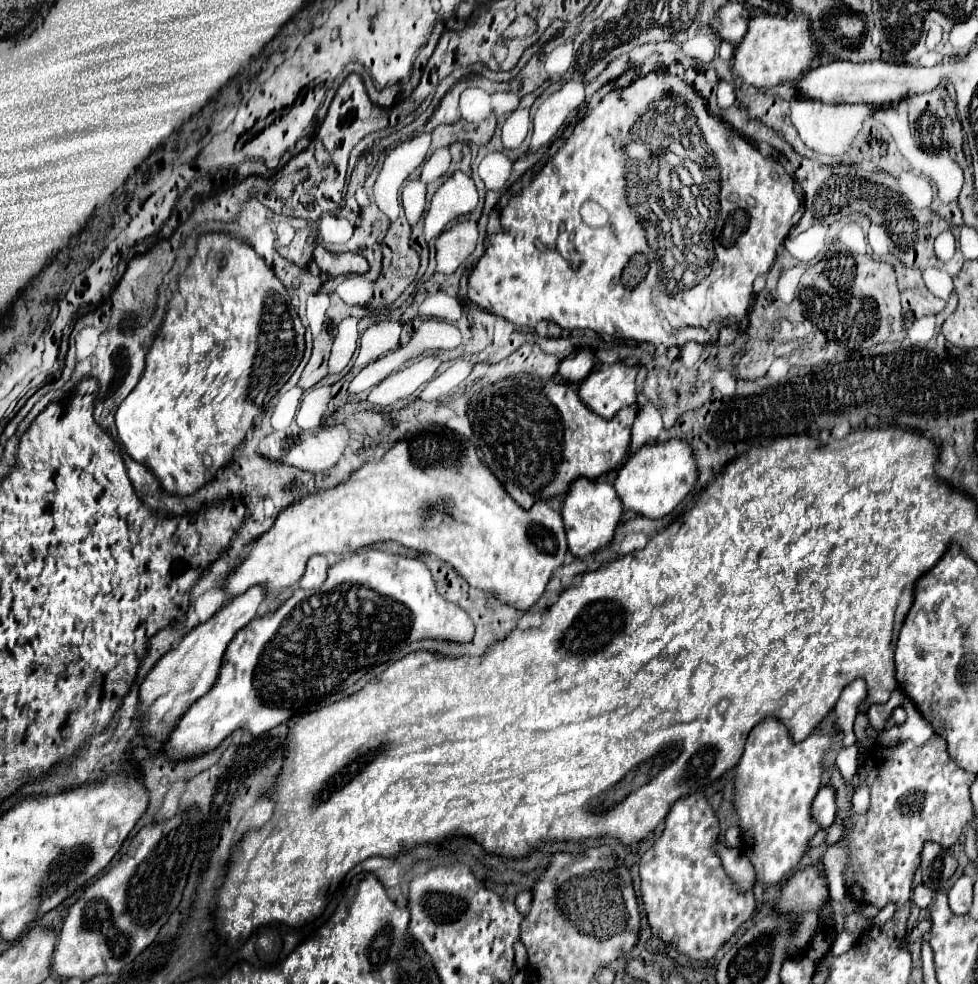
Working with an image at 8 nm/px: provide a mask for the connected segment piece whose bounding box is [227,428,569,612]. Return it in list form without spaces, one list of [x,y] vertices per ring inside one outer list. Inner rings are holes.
[[[447,428],[421,432],[405,442],[397,442],[379,462],[363,464],[335,488],[307,496],[283,510],[273,528],[255,542],[253,550],[227,580],[227,602],[253,584],[265,586],[267,598],[279,594],[303,576],[307,560],[319,552],[343,556],[383,540],[395,540],[421,554],[439,556],[441,562],[453,566],[471,586],[495,594],[499,602],[523,612],[529,610],[543,594],[553,570],[563,566],[565,554],[569,552],[561,512],[555,512],[543,500],[535,502],[531,510],[521,508],[505,494],[503,486],[493,478],[493,472],[481,462],[477,448]],[[427,502],[433,502],[433,516],[429,518],[423,514]]]

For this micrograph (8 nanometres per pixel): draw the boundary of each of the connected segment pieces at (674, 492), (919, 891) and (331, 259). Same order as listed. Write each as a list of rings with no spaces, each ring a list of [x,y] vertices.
[[[671,438],[661,444],[643,446],[631,454],[617,474],[615,490],[621,496],[625,510],[635,510],[649,518],[663,518],[693,490],[697,478],[699,468],[691,444],[681,438]]]
[[[915,886],[913,890],[913,902],[919,906],[919,908],[927,908],[933,900],[933,892],[927,888],[927,886]]]
[[[315,248],[315,262],[327,276],[347,276],[347,274],[365,274],[369,270],[369,262],[361,254],[335,254],[325,248]]]

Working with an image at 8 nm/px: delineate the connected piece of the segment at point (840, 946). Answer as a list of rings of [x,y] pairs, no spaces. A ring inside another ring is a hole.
[[[843,931],[841,934],[838,934],[833,941],[831,946],[831,952],[834,956],[840,956],[845,952],[849,951],[853,944],[855,944],[856,938],[851,936],[848,932]]]

